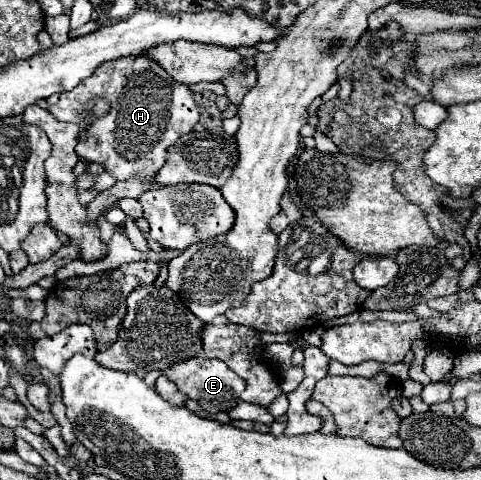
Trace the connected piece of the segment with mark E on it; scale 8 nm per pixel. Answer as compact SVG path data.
M193 357L189 361L173 363L167 369L163 369L163 375L169 381L173 381L189 399L193 399L201 407L205 407L205 411L209 411L209 413L233 409L239 403L239 395L243 393L243 387L245 387L245 381L237 373L227 369L227 365L223 361L207 359L207 357Z

